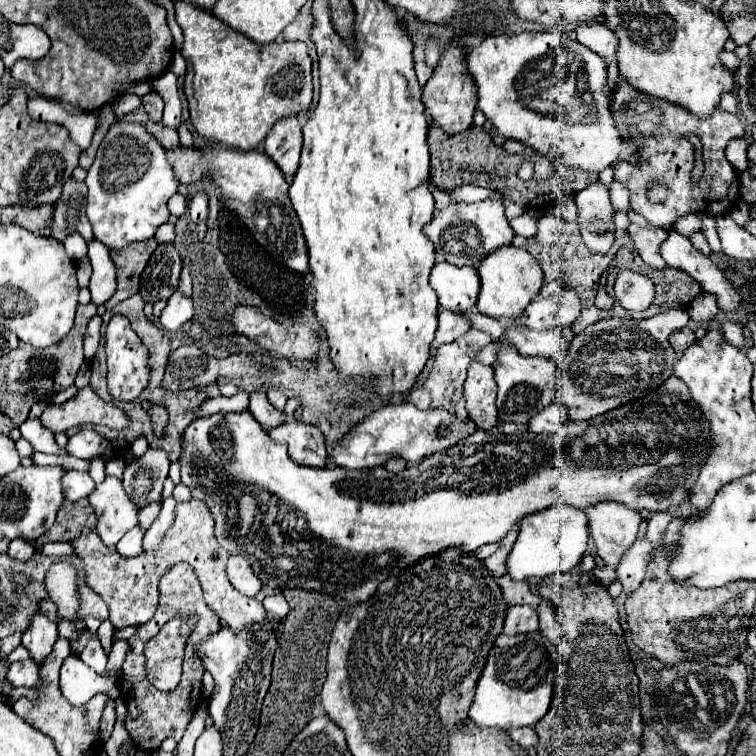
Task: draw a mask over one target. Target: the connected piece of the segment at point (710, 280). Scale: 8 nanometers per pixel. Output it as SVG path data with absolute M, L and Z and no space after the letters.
M671 231L661 247L661 255L669 267L685 271L701 285L705 293L713 293L721 311L733 313L743 309L743 297L729 285L719 267L691 245L689 237Z

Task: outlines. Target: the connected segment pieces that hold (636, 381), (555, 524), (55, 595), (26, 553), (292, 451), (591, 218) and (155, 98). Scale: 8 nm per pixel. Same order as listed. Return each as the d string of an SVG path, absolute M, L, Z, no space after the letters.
M685 309L659 313L649 319L611 317L603 319L569 343L569 353L557 363L557 399L565 405L571 421L589 421L633 399L639 399L673 375L675 351L669 335L687 327L689 315Z
M551 505L543 511L525 515L519 523L517 541L507 557L507 573L513 581L543 579L557 573L567 573L579 565L587 551L587 517L581 509L567 505Z
M67 561L53 563L45 575L45 589L63 619L77 619L75 611L79 609L79 593L75 581L77 573Z
M15 539L15 541L11 541L7 553L17 561L29 561L31 555L35 553L35 549L33 549L33 543L27 543L25 539Z
M301 419L287 421L275 429L271 429L269 437L279 443L289 445L289 455L295 463L307 467L325 467L327 465L327 449L323 433Z
M591 183L575 195L575 205L583 243L593 253L607 253L615 239L615 209L609 199L609 187Z
M151 91L151 93L147 93L147 95L141 99L141 103L143 103L143 107L145 107L149 119L155 121L155 123L161 123L161 117L163 117L163 105L165 105L163 99L161 99L155 91Z

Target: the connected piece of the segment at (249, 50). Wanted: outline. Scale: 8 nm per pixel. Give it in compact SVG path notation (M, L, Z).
M175 3L175 15L185 35L181 51L187 61L185 97L189 101L191 123L199 135L219 145L251 151L259 147L259 143L267 137L267 133L279 119L309 111L313 101L313 85L311 85L311 59L305 43L273 41L269 45L257 45L245 35L227 27L213 13L201 11L199 7L191 7L189 3Z

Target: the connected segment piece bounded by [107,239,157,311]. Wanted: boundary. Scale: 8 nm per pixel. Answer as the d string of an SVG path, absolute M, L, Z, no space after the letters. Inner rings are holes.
M147 239L141 243L131 243L123 249L111 249L111 259L117 267L117 291L107 301L109 311L117 303L121 303L123 299L127 299L139 291L139 277L147 265L151 253L155 251L155 247L157 247L157 241Z

